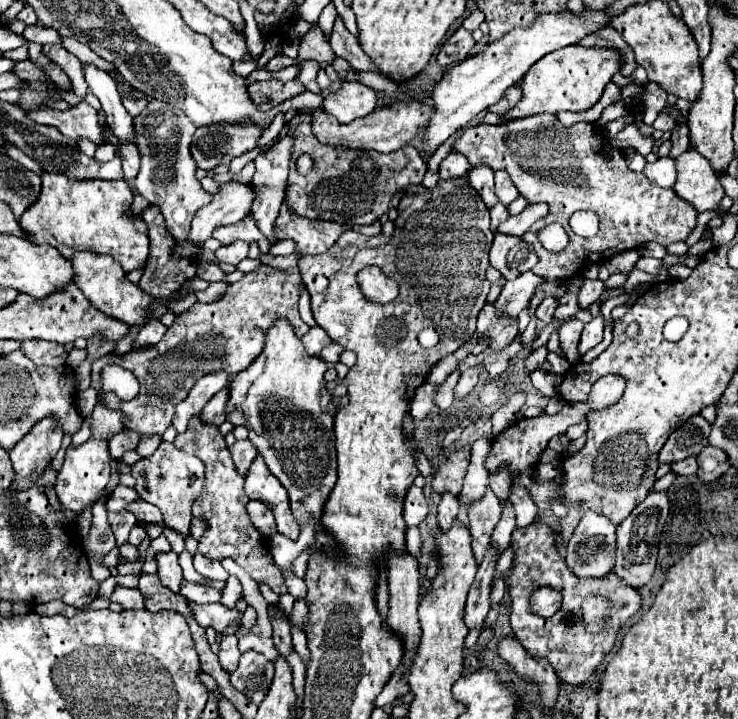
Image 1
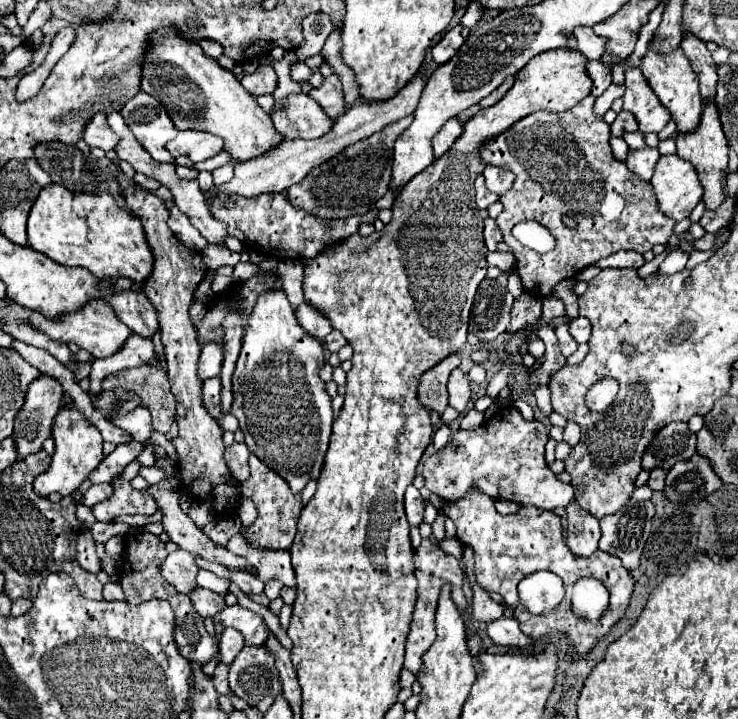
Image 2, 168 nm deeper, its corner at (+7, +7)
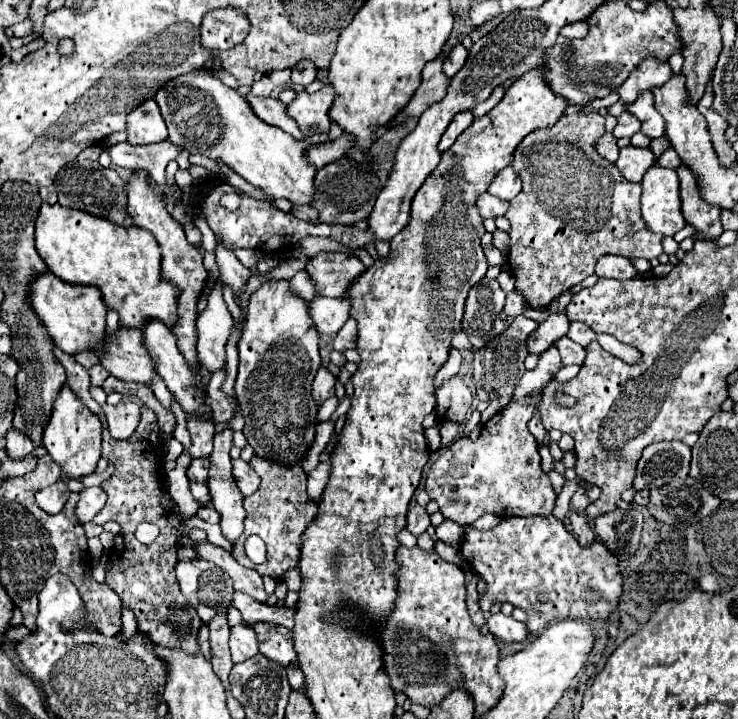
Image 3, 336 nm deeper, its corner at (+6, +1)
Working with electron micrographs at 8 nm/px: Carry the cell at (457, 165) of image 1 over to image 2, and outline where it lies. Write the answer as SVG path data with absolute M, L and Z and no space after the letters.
M451 118L451 120L439 130L439 134L433 138L435 158L441 158L441 156L455 144L455 140L459 138L461 132L463 132L463 126L461 126L455 118Z

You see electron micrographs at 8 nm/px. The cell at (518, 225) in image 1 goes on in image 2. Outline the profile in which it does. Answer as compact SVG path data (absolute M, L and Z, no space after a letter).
M487 218L485 220L485 244L489 248L489 252L495 252L497 250L497 244L503 240L501 236L501 230L497 226L497 222L493 218Z

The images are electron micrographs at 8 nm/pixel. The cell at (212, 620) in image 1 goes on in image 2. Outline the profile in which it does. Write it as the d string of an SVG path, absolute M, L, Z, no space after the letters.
M235 604L235 606L225 606L215 618L213 622L219 622L223 626L231 626L237 628L243 634L245 644L255 644L261 646L269 634L269 628L265 626L263 618L257 616L255 612Z

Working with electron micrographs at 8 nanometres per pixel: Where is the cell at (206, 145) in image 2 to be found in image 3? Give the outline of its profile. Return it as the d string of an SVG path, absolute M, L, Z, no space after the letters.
M166 138L162 142L148 144L148 146L132 146L128 142L120 142L120 144L112 146L108 152L110 152L112 162L116 166L130 168L130 170L136 170L136 168L148 170L152 180L156 180L156 184L164 190L164 194L173 203L176 203L181 199L181 191L169 188L164 184L164 180L166 180L166 166L168 166L168 162L174 160L180 150L182 150L180 146L172 144Z

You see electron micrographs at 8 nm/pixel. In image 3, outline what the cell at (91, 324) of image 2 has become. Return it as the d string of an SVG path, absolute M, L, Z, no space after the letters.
M120 326L114 336L106 336L102 346L106 346L108 352L100 364L112 376L126 382L140 382L144 386L152 384L156 368L144 346L144 334L140 330Z

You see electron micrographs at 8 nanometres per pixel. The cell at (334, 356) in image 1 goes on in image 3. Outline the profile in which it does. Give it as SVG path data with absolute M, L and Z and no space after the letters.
M348 320L342 330L336 334L334 338L334 350L338 352L344 352L348 348L354 348L356 346L356 320Z

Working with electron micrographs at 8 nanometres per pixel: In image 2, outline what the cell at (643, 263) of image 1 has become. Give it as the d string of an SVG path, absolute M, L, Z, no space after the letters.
M617 252L595 262L598 268L639 268L643 264L645 264L643 254L635 254L635 252Z

